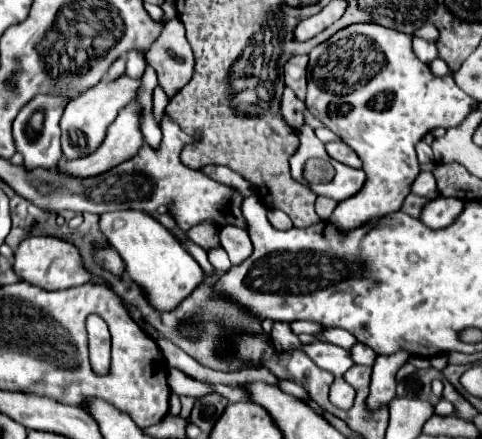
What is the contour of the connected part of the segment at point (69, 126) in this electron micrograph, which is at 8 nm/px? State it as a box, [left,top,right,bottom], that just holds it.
[60,77,136,159]

